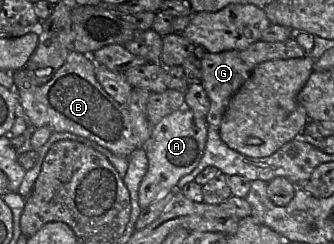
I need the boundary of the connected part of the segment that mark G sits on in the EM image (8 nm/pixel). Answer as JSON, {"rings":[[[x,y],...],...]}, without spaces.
{"rings":[[[294,37],[283,42],[257,41],[245,50],[230,50],[222,53],[206,52],[202,59],[202,80],[210,100],[210,108],[205,116],[208,125],[218,129],[222,116],[232,96],[248,80],[253,69],[260,63],[276,59],[303,58],[307,55],[305,50],[297,43]]]}

